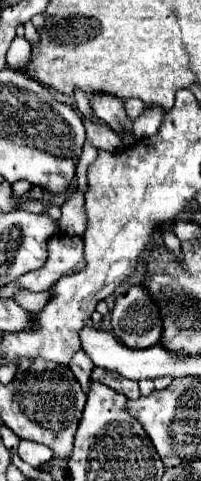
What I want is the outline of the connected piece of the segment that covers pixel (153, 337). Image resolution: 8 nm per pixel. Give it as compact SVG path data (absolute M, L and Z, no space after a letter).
M134 285L124 295L120 295L110 317L114 335L126 347L146 349L154 347L160 341L162 321L158 307L142 285Z

